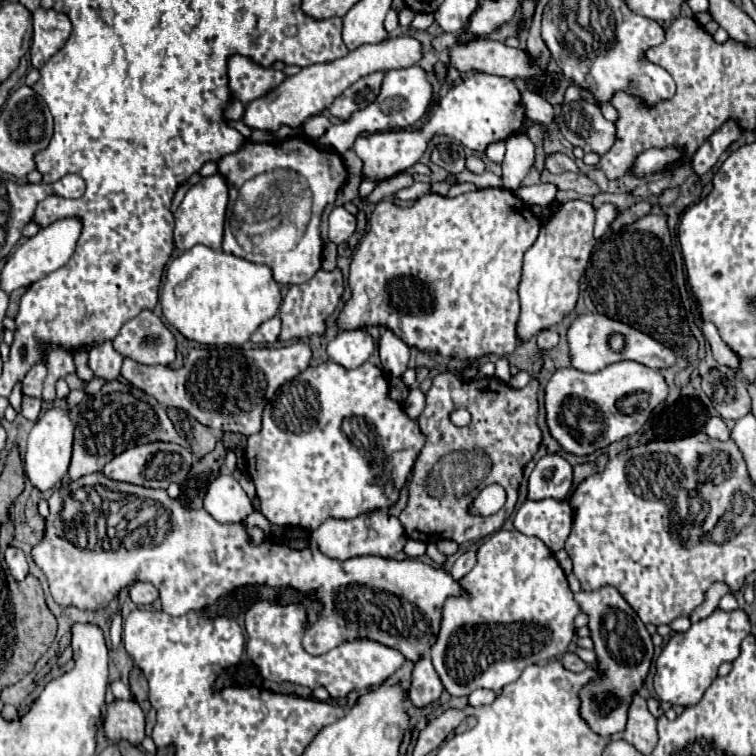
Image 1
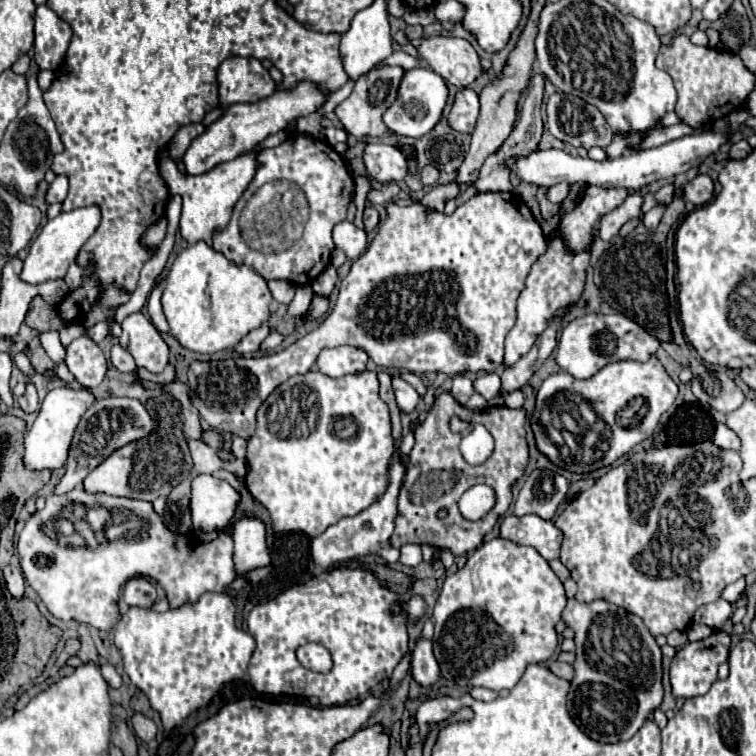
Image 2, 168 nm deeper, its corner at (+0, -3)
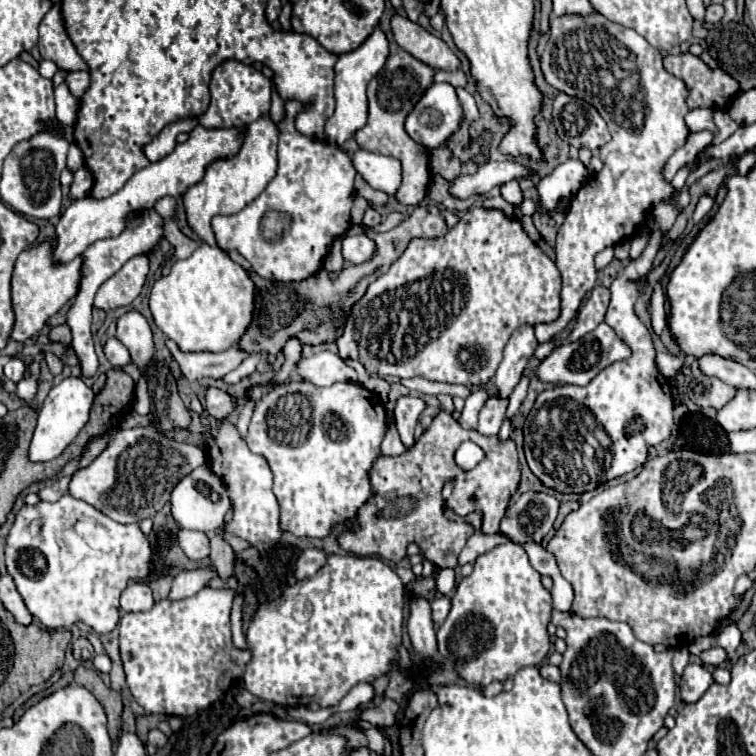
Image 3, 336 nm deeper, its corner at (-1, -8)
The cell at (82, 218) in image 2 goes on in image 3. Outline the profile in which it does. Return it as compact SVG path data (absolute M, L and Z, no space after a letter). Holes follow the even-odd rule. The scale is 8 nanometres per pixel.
M196 125L190 131L188 141L178 143L176 149L166 155L164 159L150 163L148 167L140 169L138 173L134 173L126 185L116 191L110 197L104 199L94 199L90 195L74 201L60 217L60 223L56 227L56 249L54 249L54 259L58 263L68 263L72 261L76 255L84 253L94 241L98 239L106 239L106 237L118 237L126 225L122 223L126 219L128 213L132 211L146 211L152 209L154 203L162 197L180 197L184 195L192 185L196 185L206 167L214 161L214 159L222 159L226 155L234 155L234 151L238 151L238 147L242 145L242 129L240 127L232 127L232 129L206 129L202 125Z

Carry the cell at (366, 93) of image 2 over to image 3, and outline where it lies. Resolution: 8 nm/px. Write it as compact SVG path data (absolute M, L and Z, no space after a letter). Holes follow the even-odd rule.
M398 51L386 59L384 69L368 83L368 123L364 129L356 131L356 143L360 149L380 153L394 157L402 163L402 185L396 191L396 201L402 205L412 205L418 207L428 193L428 183L430 183L430 165L428 165L428 149L416 143L406 131L404 131L404 121L408 113L414 109L414 105L422 99L426 89L434 83L436 69L430 65L418 61L406 51Z

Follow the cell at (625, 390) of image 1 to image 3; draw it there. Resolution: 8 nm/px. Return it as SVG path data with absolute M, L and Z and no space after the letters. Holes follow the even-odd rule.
M654 231L650 235L650 243L644 249L644 253L640 255L640 259L628 263L626 269L622 271L622 275L610 287L612 299L610 299L610 307L606 313L606 323L632 349L632 355L628 359L616 361L616 363L608 365L606 369L602 369L586 387L558 385L558 387L546 389L544 393L537 396L533 409L525 421L524 441L532 441L532 447L524 447L528 467L542 481L542 485L546 485L558 493L576 493L574 471L570 471L570 467L562 467L562 463L558 463L558 459L554 459L554 455L546 455L546 459L538 459L538 455L534 455L532 435L526 433L528 419L532 421L536 412L546 401L568 397L568 399L574 399L576 403L582 403L584 407L590 407L590 411L594 411L594 417L598 419L598 423L602 423L602 427L606 429L606 433L610 435L612 441L610 448L613 457L610 471L606 473L606 479L616 479L616 477L622 477L626 473L632 473L634 469L644 465L650 447L656 447L658 443L662 443L670 437L670 431L674 425L672 389L670 389L668 379L664 375L660 375L660 371L656 369L656 361L654 361L656 355L654 355L650 331L644 327L644 323L634 313L634 301L636 301L638 291L642 287L642 279L652 269L652 261L660 249L660 241L662 241L662 233Z

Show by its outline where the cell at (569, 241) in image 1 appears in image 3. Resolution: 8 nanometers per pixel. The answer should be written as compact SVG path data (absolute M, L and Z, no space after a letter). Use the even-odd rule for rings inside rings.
M518 327L518 331L514 331L514 335L510 337L506 345L504 361L500 363L494 375L494 383L496 383L500 399L508 399L512 395L536 347L538 347L538 341L534 337L534 327Z

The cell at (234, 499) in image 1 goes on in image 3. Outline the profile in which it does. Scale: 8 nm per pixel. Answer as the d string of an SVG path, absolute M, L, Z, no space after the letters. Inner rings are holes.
M202 465L176 483L176 487L170 493L170 507L172 517L178 521L180 527L206 533L218 529L224 523L224 517L230 509L230 499L226 495L226 489L222 487L222 481L210 471L208 465Z

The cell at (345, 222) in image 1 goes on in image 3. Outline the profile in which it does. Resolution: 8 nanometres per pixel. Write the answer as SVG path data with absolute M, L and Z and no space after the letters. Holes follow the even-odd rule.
M350 235L342 243L342 255L352 265L362 265L370 261L376 253L376 243L366 235Z

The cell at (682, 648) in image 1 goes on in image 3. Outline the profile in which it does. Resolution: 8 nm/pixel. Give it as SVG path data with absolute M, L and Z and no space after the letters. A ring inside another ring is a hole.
M688 665L680 681L680 695L684 703L696 703L712 685L712 675L704 665Z

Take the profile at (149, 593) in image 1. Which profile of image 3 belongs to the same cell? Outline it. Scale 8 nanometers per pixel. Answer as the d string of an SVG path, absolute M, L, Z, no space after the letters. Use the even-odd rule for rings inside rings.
M130 583L120 597L120 607L124 611L148 611L154 605L152 591L146 583Z

